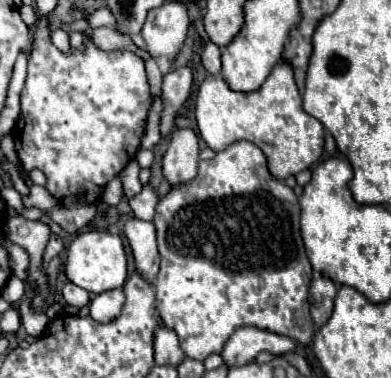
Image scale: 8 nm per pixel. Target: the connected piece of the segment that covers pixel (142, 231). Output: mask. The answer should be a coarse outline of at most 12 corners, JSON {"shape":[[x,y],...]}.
{"shape":[[125,223],[137,273],[153,283],[159,271],[155,225]]}

